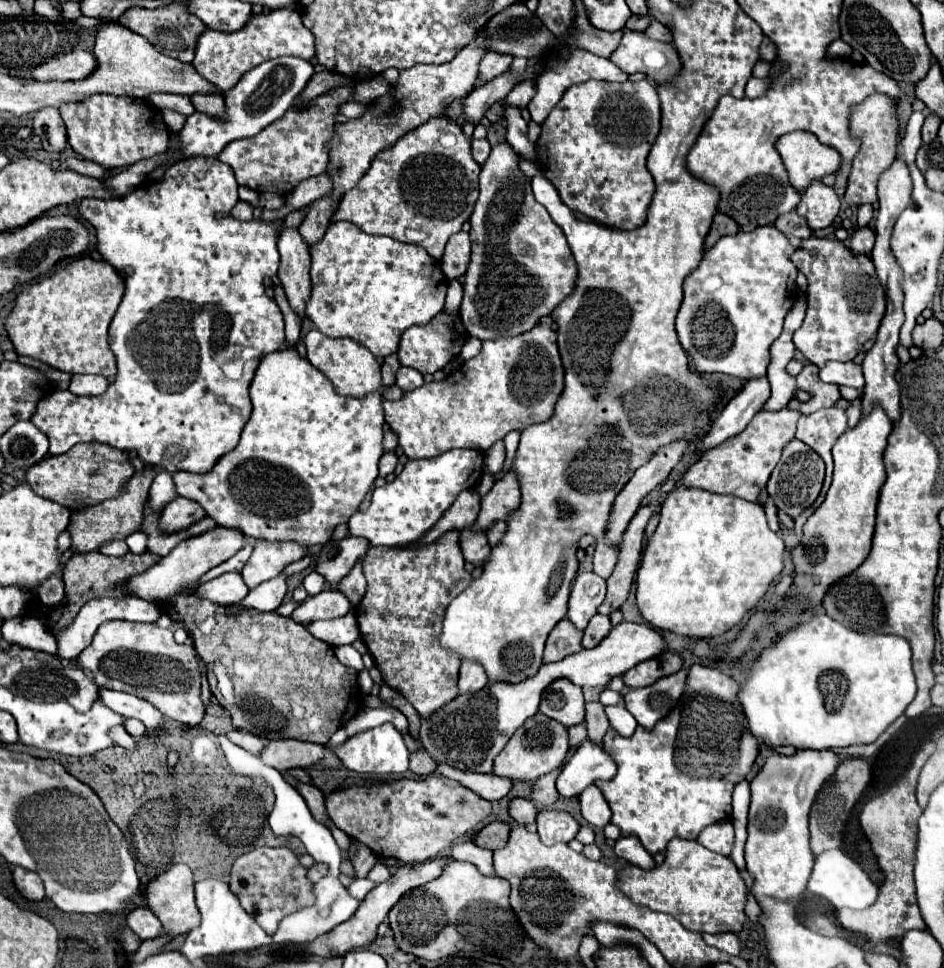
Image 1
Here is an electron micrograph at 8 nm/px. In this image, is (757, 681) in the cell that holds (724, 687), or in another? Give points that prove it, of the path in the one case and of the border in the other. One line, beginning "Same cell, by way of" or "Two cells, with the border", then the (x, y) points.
Two cells, with the border (741, 682), (738, 698), (740, 704), (742, 704), (743, 713), (747, 718), (747, 725), (749, 725), (751, 733), (756, 738), (759, 738), (762, 744)

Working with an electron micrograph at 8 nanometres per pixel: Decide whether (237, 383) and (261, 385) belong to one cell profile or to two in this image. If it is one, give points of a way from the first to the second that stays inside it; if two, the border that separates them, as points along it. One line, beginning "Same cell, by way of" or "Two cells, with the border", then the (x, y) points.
Two cells, with the border (218, 461), (226, 452), (236, 448), (245, 423), (252, 415), (253, 406), (249, 395), (249, 387), (260, 365), (262, 356), (281, 349)

